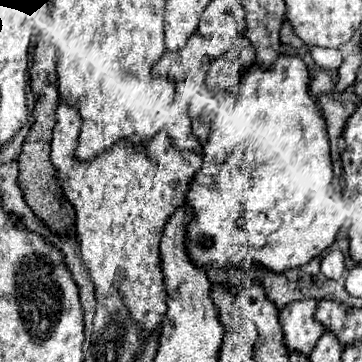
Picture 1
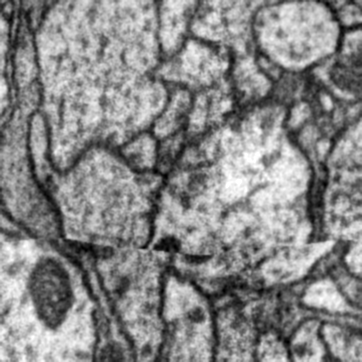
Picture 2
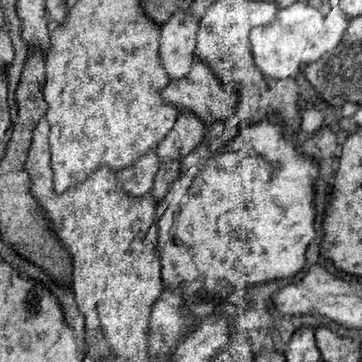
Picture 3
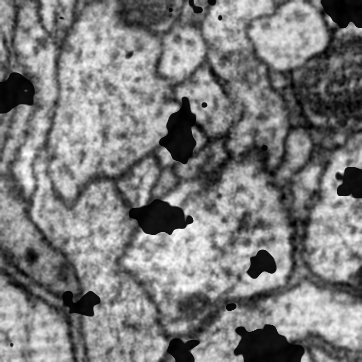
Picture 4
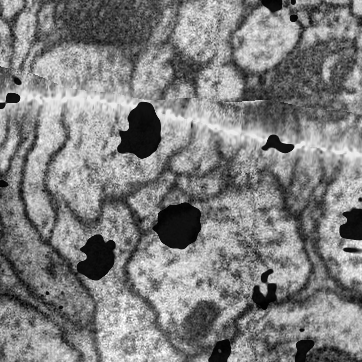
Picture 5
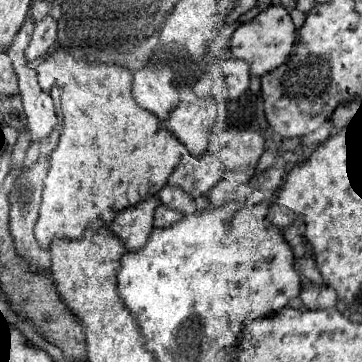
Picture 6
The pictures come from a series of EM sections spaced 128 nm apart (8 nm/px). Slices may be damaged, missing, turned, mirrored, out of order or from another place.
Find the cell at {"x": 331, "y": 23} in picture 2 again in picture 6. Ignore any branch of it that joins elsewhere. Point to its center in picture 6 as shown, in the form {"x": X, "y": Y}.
{"x": 265, "y": 44}

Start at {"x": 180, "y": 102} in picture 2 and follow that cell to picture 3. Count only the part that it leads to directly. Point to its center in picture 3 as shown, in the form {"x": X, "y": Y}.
{"x": 189, "y": 133}

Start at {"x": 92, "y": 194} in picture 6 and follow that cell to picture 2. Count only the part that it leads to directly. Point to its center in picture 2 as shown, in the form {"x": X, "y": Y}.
{"x": 96, "y": 53}

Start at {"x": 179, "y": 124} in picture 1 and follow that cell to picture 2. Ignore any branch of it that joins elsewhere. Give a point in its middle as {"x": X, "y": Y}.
{"x": 143, "y": 151}

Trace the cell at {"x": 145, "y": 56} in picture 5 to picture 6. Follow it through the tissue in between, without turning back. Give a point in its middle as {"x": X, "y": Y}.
{"x": 153, "y": 91}

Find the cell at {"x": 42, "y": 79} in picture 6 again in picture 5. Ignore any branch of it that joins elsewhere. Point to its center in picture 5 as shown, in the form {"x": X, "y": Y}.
{"x": 25, "y": 29}

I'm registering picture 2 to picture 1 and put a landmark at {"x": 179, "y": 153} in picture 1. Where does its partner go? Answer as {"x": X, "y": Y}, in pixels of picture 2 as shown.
{"x": 153, "y": 163}

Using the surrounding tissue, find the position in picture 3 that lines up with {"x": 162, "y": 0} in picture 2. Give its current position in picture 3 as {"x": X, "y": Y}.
{"x": 171, "y": 9}

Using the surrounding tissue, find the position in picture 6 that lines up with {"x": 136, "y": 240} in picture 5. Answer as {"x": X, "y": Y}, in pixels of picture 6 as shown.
{"x": 133, "y": 244}

